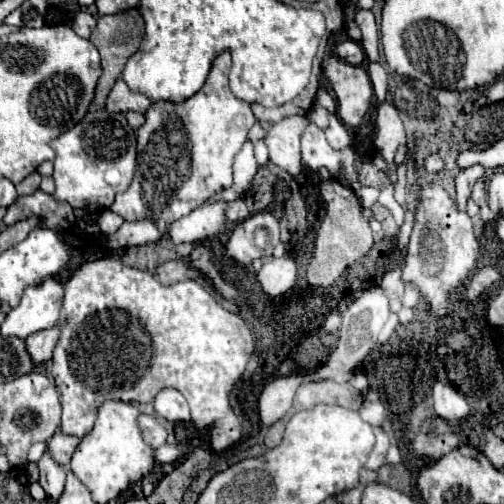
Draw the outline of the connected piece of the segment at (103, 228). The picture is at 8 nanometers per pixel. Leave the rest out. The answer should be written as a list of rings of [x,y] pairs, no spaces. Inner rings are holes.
[[[105,211],[98,219],[98,225],[102,234],[112,235],[120,229],[120,225],[124,223],[124,219],[118,213],[112,211]]]

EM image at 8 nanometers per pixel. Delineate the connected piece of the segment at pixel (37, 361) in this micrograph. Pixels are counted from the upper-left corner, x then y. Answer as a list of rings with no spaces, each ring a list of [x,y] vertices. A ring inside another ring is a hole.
[[[58,327],[44,329],[42,333],[34,333],[34,337],[26,339],[26,351],[36,367],[44,365],[52,359],[52,351],[58,343]]]

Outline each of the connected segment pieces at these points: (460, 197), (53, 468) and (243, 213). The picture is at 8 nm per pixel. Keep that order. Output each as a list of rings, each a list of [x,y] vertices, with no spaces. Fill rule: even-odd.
[[[474,165],[470,169],[464,169],[456,175],[456,207],[460,211],[466,211],[466,203],[470,199],[470,193],[472,193],[472,187],[474,183],[482,177],[482,165]]]
[[[46,449],[42,459],[38,461],[38,469],[40,469],[40,485],[46,489],[48,497],[56,501],[62,495],[62,485],[64,485],[64,479],[66,479],[64,467],[54,463],[48,449]]]
[[[242,198],[231,202],[226,217],[231,222],[238,222],[244,220],[250,215],[248,207]]]

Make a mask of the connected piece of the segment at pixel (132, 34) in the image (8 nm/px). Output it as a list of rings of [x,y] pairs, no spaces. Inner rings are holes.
[[[128,9],[128,11],[122,11],[122,13],[114,13],[114,15],[102,15],[98,19],[98,25],[94,27],[94,31],[90,35],[90,41],[100,51],[104,73],[102,73],[102,77],[98,81],[94,105],[90,105],[90,111],[104,109],[104,103],[106,103],[106,97],[108,97],[112,85],[116,83],[116,79],[120,79],[128,57],[138,49],[138,45],[142,43],[142,37],[144,37],[144,21],[142,21],[142,15],[140,15],[138,9]]]

